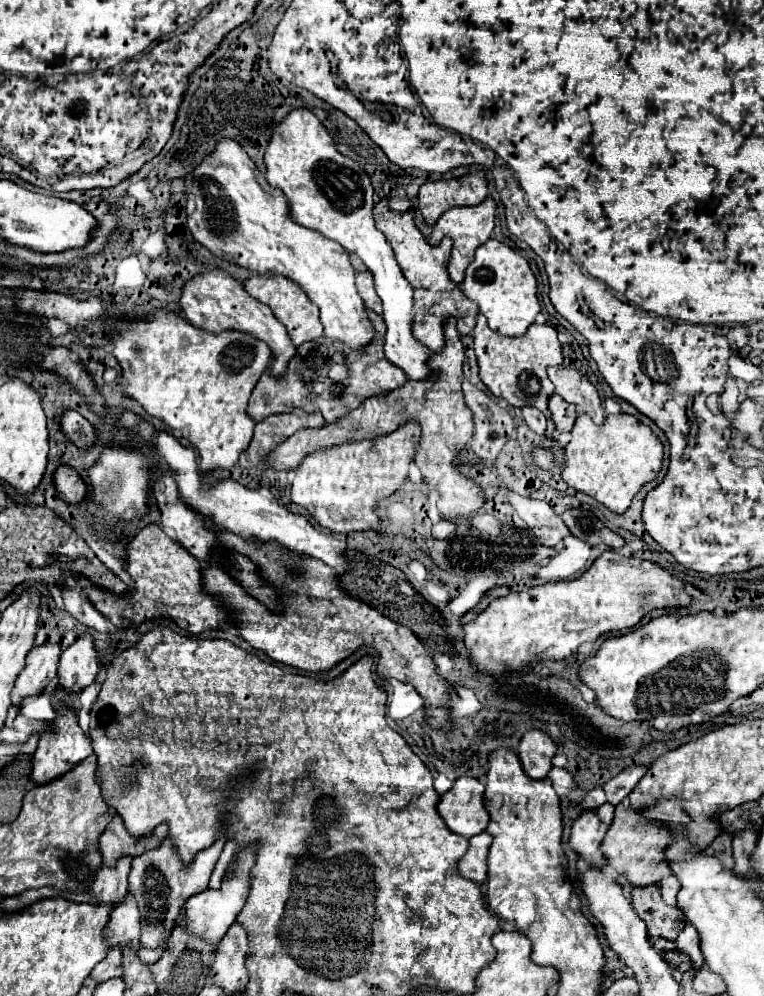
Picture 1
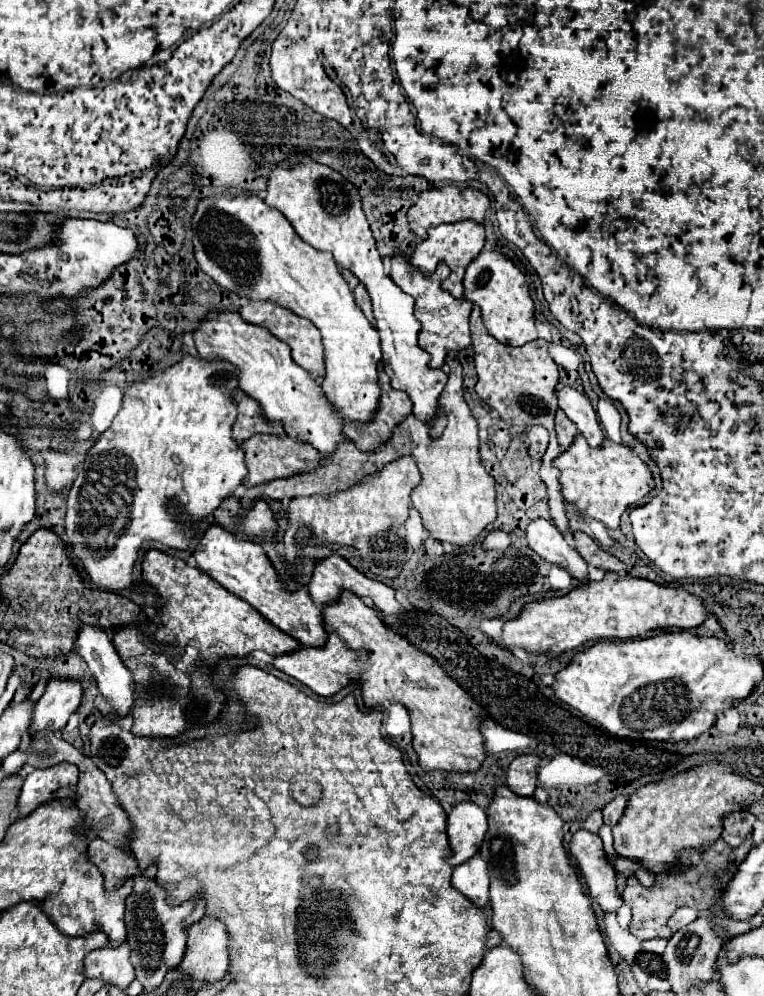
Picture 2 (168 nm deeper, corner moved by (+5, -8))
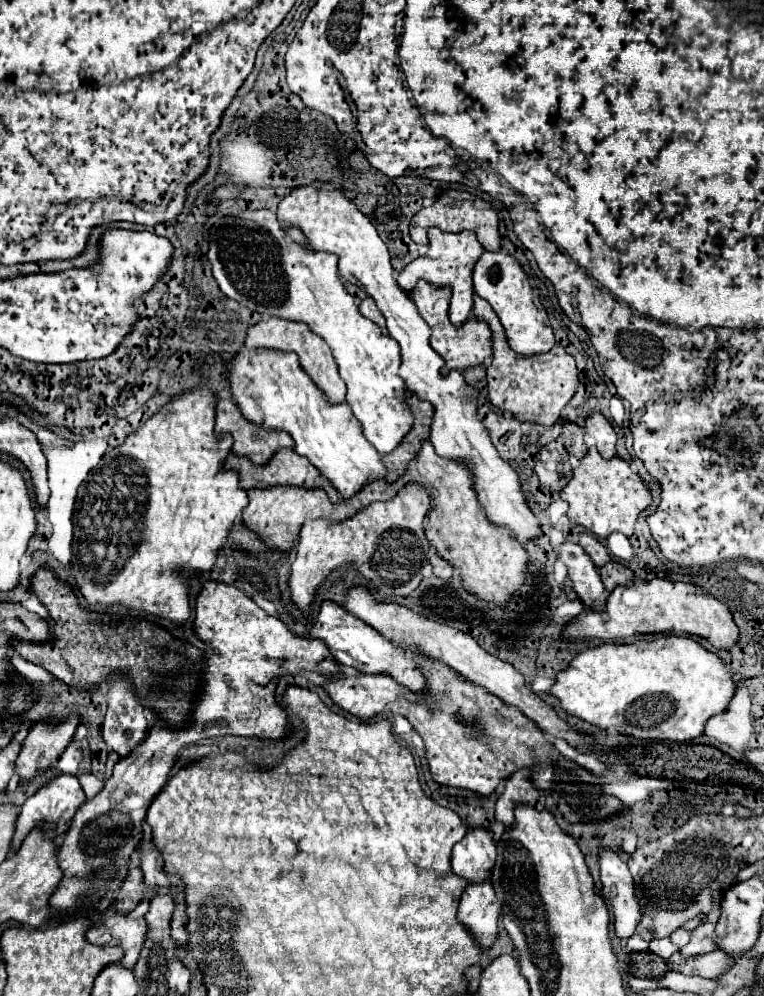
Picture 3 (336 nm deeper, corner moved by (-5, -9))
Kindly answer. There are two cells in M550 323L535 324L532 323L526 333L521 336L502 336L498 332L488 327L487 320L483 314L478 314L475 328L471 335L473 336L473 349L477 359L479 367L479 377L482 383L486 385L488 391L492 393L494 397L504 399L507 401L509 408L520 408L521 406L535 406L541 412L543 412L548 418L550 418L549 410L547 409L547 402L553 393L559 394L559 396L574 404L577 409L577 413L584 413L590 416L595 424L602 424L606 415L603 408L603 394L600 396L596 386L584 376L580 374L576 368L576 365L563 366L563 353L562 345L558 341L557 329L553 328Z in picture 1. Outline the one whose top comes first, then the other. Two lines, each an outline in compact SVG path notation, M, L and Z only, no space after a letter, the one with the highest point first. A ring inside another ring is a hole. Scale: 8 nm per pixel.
M478 314L475 328L471 335L473 336L473 349L479 367L479 377L482 383L486 385L488 391L494 397L504 399L507 401L509 408L520 408L521 406L535 406L550 418L549 410L547 409L547 402L554 393L554 384L548 378L547 369L549 366L562 365L563 353L562 345L558 341L557 329L553 328L550 323L535 324L532 323L526 333L521 336L502 336L498 332L488 327L487 320L483 314Z
M576 365L549 366L548 378L554 384L554 393L574 404L577 413L590 416L595 424L602 424L606 415L603 408L603 394L600 396L596 386L576 370Z

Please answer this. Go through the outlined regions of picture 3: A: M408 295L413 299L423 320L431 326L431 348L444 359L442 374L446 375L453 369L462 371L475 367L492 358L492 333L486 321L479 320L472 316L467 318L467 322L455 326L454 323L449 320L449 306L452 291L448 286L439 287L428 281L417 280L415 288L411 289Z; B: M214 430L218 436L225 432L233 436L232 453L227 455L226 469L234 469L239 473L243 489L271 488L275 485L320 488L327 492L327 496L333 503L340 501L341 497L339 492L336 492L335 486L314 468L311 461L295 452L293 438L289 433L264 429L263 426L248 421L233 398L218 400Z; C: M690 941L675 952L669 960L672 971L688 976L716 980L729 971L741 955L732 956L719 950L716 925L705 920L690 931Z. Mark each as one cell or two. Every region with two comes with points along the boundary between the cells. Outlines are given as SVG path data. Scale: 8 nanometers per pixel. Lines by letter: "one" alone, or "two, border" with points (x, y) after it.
A: one
B: two, border (293, 448), (281, 447), (261, 464), (257, 464), (248, 456), (232, 452)
C: two, border (718, 950), (690, 957), (684, 957), (678, 953)

